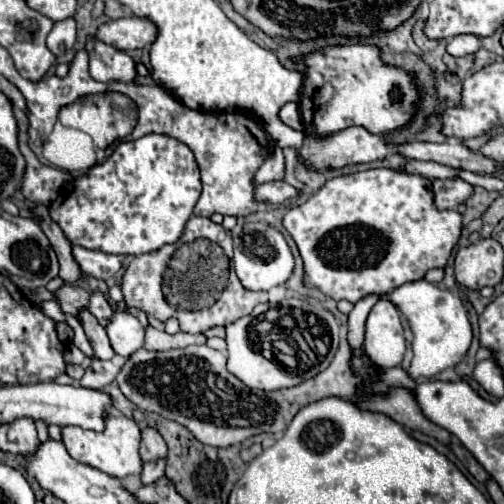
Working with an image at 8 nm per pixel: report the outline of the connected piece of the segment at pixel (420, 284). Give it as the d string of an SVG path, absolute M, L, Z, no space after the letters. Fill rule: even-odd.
M416 280L410 284L402 284L402 288L386 294L386 298L394 300L398 310L402 310L402 314L410 320L410 328L414 332L414 358L408 368L408 376L412 380L420 376L432 378L434 374L456 366L466 356L472 342L472 324L460 298L454 296L450 290L442 290L426 280Z

